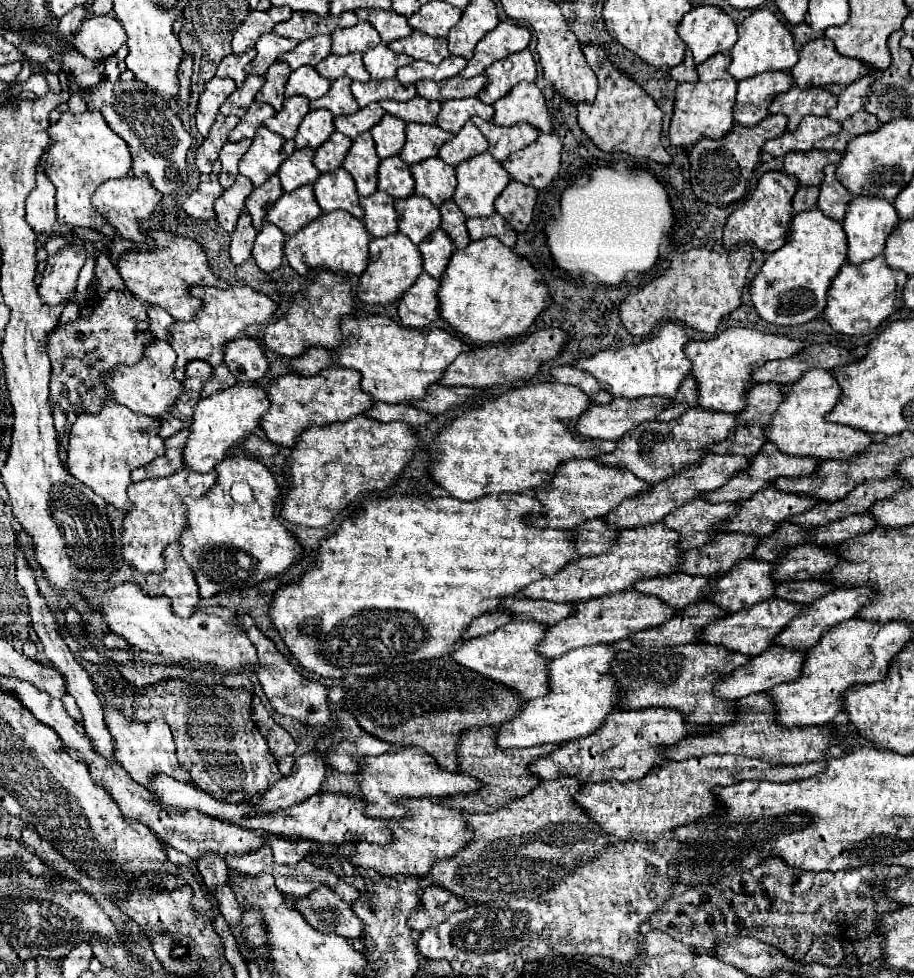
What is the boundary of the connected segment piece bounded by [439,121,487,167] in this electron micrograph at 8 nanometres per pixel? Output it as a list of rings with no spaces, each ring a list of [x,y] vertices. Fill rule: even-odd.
[[[467,121],[453,139],[443,143],[443,147],[439,149],[439,157],[447,165],[455,167],[457,163],[485,151],[487,151],[487,139],[483,137],[483,133],[479,133],[479,129],[475,129],[471,121]]]

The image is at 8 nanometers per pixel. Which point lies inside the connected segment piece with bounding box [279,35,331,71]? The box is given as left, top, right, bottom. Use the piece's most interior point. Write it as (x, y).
(310, 52)

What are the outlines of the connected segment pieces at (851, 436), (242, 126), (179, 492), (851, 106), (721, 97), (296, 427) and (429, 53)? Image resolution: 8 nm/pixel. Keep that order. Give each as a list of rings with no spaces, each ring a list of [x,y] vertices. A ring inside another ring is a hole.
[[[807,369],[785,393],[781,405],[771,417],[769,425],[763,425],[767,441],[775,443],[781,453],[793,457],[813,457],[823,459],[847,459],[857,451],[863,451],[871,443],[871,435],[847,425],[827,423],[825,415],[835,407],[841,389],[837,387],[835,377],[825,369]]]
[[[253,101],[251,107],[247,109],[247,113],[239,119],[237,127],[229,133],[229,141],[237,143],[237,141],[241,141],[245,137],[253,139],[255,133],[257,133],[257,129],[263,125],[263,121],[269,119],[269,117],[273,117],[273,115],[275,115],[275,109],[271,109],[271,105]]]
[[[181,469],[163,479],[145,479],[129,485],[127,495],[133,503],[123,519],[121,533],[121,555],[139,573],[163,573],[163,547],[179,539],[183,525],[187,525],[187,507],[183,505],[185,495],[197,495],[195,491],[207,491],[215,483],[215,471],[211,473],[191,473]]]
[[[865,75],[865,77],[857,79],[857,81],[853,81],[853,83],[849,83],[841,91],[841,95],[837,99],[837,107],[833,107],[827,113],[827,117],[831,117],[831,119],[835,119],[835,121],[841,123],[843,119],[847,119],[853,113],[857,113],[859,109],[863,109],[863,103],[867,99],[867,89],[869,89],[869,85],[871,85],[873,79],[875,79],[873,75]]]
[[[711,55],[707,61],[697,65],[697,83],[679,83],[675,91],[675,113],[669,127],[669,141],[677,147],[695,145],[699,139],[719,139],[733,127],[733,103],[737,95],[735,79],[727,73],[729,55]]]
[[[329,367],[317,375],[281,375],[267,385],[269,409],[259,421],[265,437],[279,447],[293,447],[299,433],[311,425],[329,425],[335,421],[347,421],[353,415],[363,415],[373,405],[371,395],[361,391],[361,375],[347,367]]]
[[[413,31],[409,37],[405,39],[397,39],[387,43],[389,49],[393,49],[395,53],[405,53],[411,55],[413,59],[421,59],[421,61],[429,61],[433,65],[441,63],[443,59],[447,59],[451,53],[447,51],[447,39],[439,39],[439,37],[429,37],[425,33]]]

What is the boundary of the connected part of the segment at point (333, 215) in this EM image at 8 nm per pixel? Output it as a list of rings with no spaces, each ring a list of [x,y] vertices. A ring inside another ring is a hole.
[[[343,211],[321,213],[315,221],[305,225],[301,231],[285,239],[283,253],[289,265],[303,277],[309,277],[315,269],[329,269],[329,271],[343,271],[347,275],[361,275],[367,267],[367,245],[369,233],[365,225]]]

